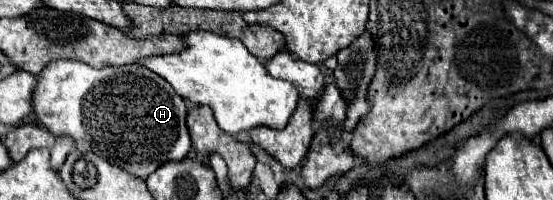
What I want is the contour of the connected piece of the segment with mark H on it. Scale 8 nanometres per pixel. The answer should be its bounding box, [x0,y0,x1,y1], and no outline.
[35,61,191,179]

